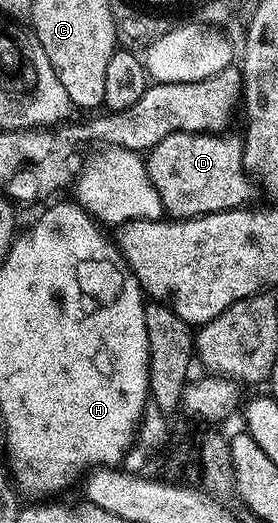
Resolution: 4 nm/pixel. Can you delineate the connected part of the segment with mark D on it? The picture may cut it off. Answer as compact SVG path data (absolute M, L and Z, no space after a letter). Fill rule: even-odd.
M177 132L176 134L168 134L168 138L160 141L155 148L149 149L148 155L145 157L146 172L152 178L152 182L156 186L156 190L162 199L162 206L165 215L170 218L177 218L179 220L191 220L193 216L207 216L213 212L227 212L233 208L241 208L251 203L250 195L253 194L254 188L250 185L252 181L251 173L242 162L243 156L243 137L237 136L224 136L228 134L211 134L209 132Z

